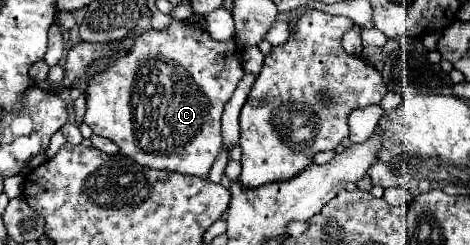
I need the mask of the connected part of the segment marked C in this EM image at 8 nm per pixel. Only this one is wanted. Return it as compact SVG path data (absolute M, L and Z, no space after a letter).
M180 19L162 31L148 27L136 37L126 55L114 57L112 65L88 79L84 123L90 125L94 133L114 141L122 155L132 157L144 167L206 177L222 143L222 109L240 83L240 75L244 75L242 49L238 51L236 41L214 41L204 29Z

